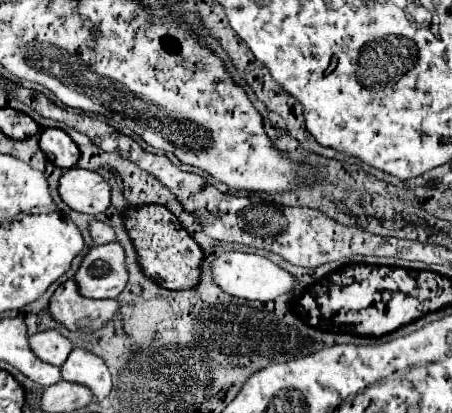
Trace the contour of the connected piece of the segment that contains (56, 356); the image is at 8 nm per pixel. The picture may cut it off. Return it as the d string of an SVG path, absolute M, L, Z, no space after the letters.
M45 330L29 336L29 346L39 360L53 366L61 366L73 350L71 342L57 330Z

